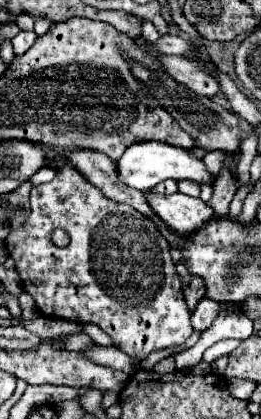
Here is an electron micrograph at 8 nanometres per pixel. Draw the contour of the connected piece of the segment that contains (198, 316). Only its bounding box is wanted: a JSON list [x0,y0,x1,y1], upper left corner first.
[193,297,219,331]

